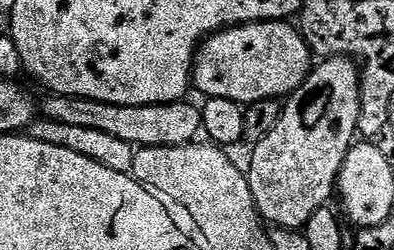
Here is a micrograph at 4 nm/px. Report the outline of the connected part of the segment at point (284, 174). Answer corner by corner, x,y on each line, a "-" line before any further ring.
329,56
320,64
321,61
310,71
303,86
299,86
299,90
295,90
284,101
275,130
271,130
263,142
254,144
251,148
253,157
249,160
249,168
247,167
251,194
262,221
273,228
304,229
305,224
311,222
311,214
326,207
330,203
329,199
334,199
341,167
359,136
360,67
348,56

